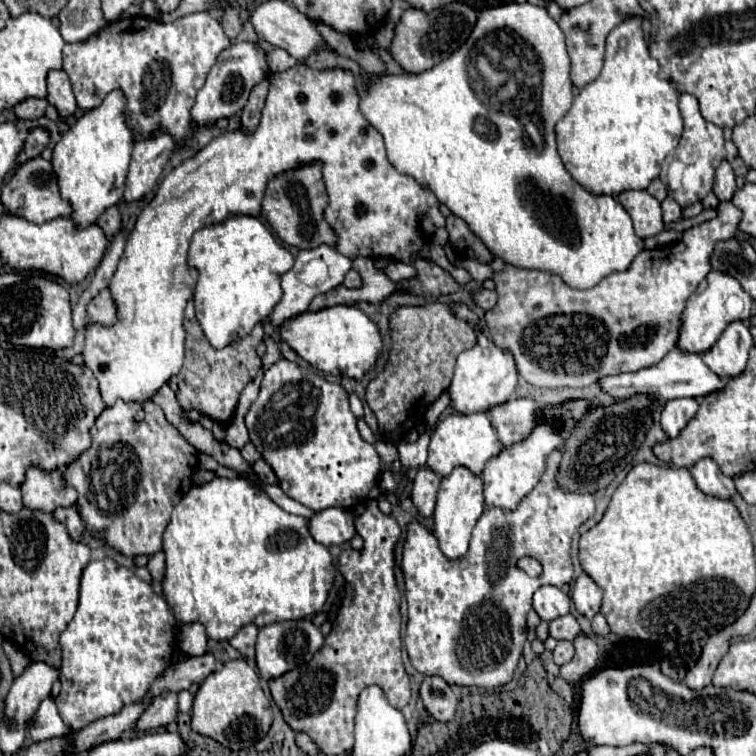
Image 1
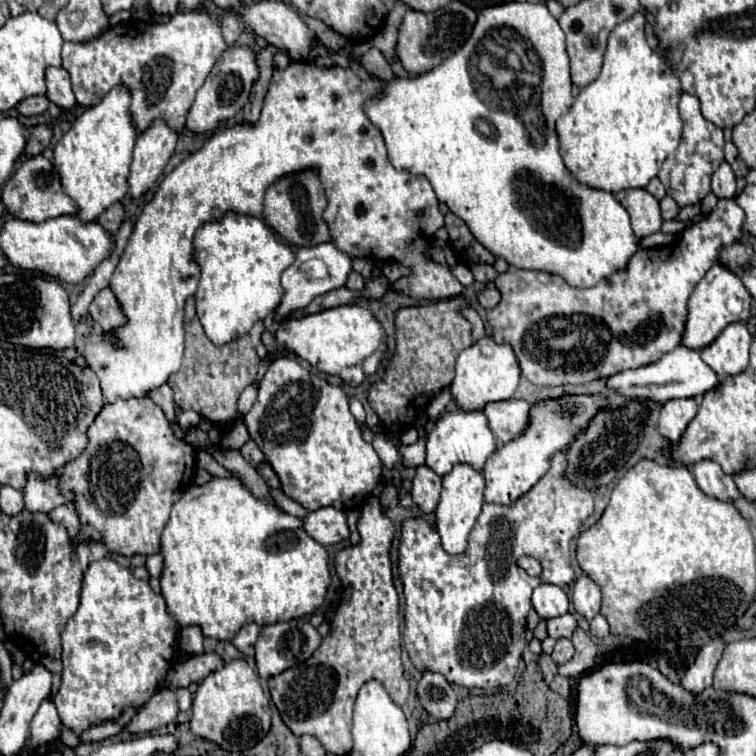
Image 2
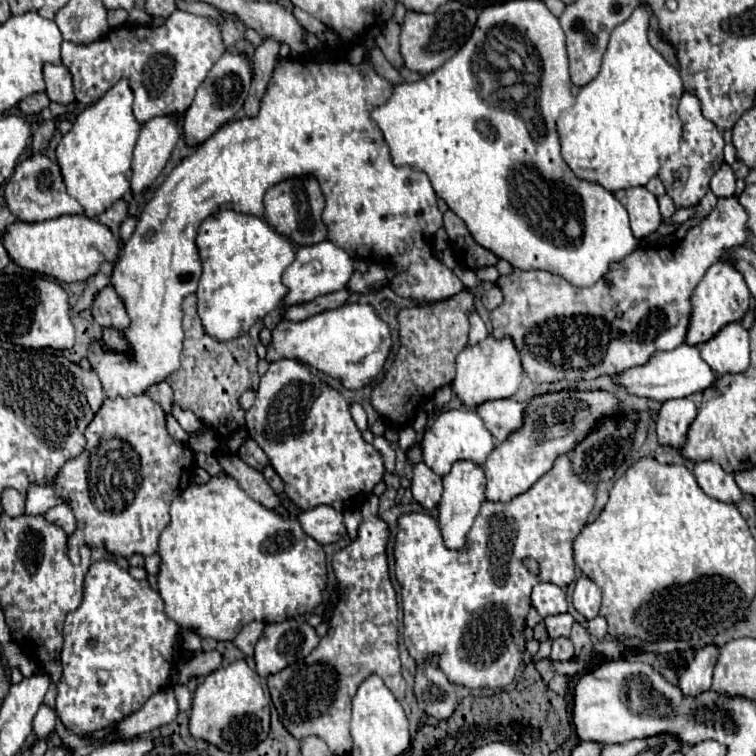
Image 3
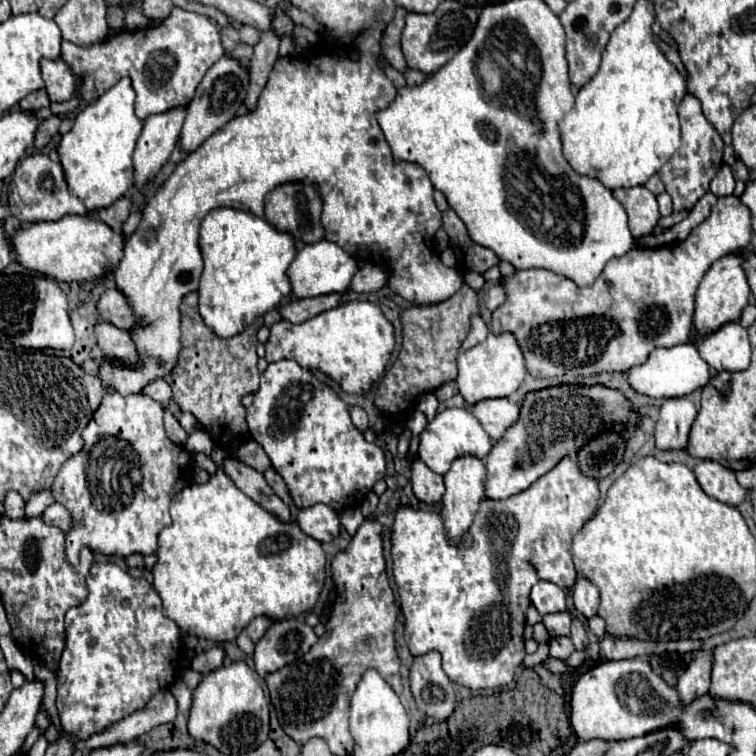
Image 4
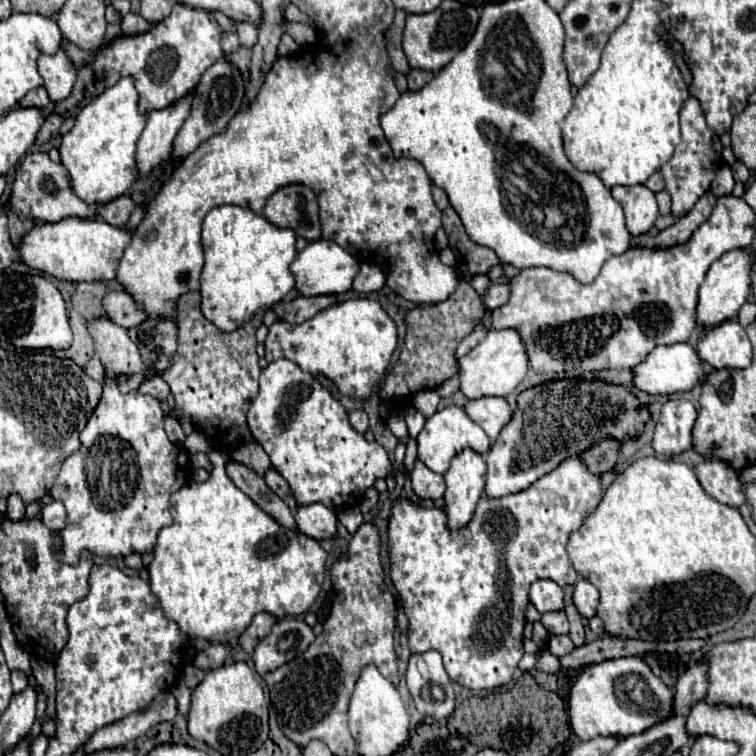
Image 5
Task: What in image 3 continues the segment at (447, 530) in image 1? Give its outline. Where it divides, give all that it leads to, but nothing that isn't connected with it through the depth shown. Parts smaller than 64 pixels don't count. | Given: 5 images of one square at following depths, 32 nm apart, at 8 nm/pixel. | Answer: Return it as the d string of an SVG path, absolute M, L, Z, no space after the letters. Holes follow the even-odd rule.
M458 460L452 470L444 476L444 494L438 504L438 518L440 518L440 528L444 542L448 548L462 548L466 534L472 528L472 522L480 510L480 504L484 502L484 468L472 460Z

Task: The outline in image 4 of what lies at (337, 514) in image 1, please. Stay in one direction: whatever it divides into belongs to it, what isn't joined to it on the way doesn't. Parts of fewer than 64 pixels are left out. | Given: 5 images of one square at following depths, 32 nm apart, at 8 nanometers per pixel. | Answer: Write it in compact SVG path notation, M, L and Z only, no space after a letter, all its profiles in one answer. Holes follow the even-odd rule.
M326 504L300 508L296 514L300 530L318 542L330 542L340 536L340 516Z

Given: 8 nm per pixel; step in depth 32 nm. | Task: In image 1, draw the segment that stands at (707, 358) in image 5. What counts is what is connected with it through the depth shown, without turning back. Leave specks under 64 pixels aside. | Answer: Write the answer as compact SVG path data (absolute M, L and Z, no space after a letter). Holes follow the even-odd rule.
M732 322L716 340L716 344L710 350L702 352L700 356L712 372L726 380L744 372L748 362L748 350L752 346L754 340L750 336L748 326L744 322Z

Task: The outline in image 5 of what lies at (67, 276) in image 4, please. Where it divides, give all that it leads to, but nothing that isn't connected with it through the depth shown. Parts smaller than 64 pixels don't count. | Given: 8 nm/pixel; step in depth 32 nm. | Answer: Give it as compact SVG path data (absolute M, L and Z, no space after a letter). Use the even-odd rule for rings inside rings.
M66 218L60 222L36 224L22 242L20 258L30 268L48 272L70 282L110 282L116 278L118 262L132 240L132 230L110 226L104 220Z

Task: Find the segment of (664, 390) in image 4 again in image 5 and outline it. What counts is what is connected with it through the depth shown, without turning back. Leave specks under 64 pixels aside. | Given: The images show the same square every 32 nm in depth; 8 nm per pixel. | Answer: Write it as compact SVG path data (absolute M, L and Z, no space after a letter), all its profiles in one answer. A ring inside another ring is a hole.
M670 344L670 346L656 346L648 356L646 364L638 364L634 368L634 384L636 388L648 392L648 394L674 394L690 390L696 382L702 382L706 378L706 372L702 368L702 360L698 358L696 350L688 344Z

